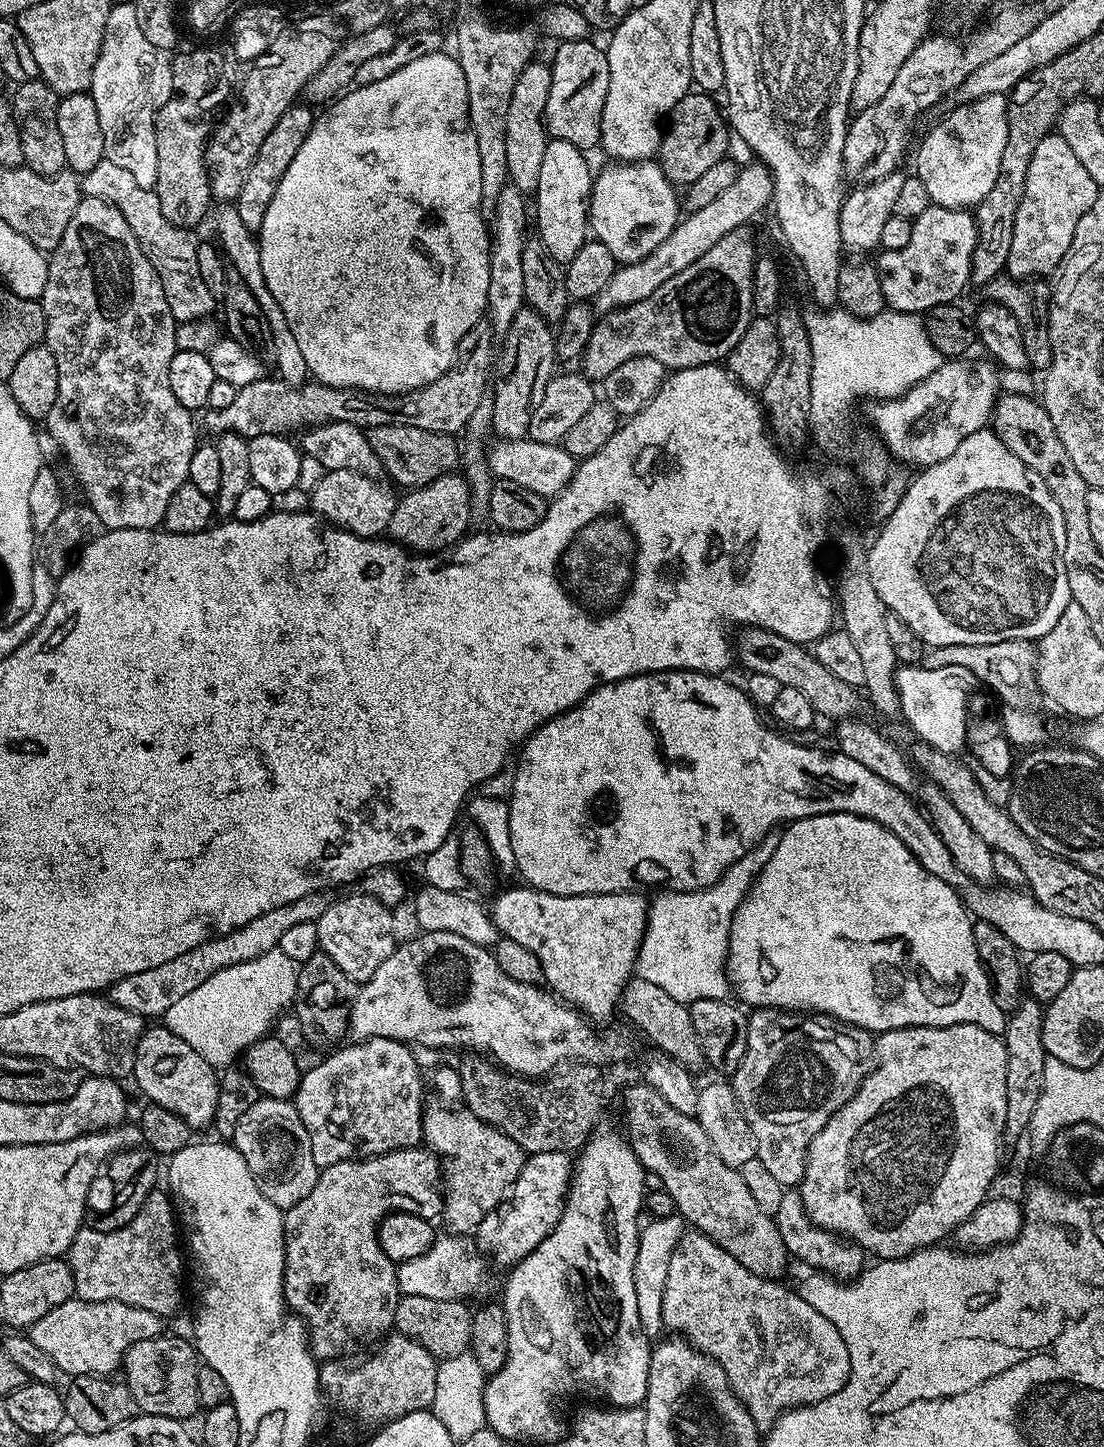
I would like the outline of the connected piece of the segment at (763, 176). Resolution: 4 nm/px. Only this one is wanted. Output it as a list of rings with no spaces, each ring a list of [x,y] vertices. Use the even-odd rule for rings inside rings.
[[[763,162],[755,163],[745,163],[738,178],[734,178],[733,185],[718,198],[714,198],[714,202],[702,206],[702,210],[697,212],[688,212],[672,231],[670,238],[663,240],[650,255],[633,264],[617,267],[610,282],[606,282],[606,290],[602,290],[596,297],[595,307],[607,314],[613,310],[629,308],[631,304],[642,302],[642,298],[650,298],[650,294],[654,294],[662,282],[674,278],[674,274],[682,274],[686,266],[698,262],[698,258],[702,258],[710,246],[722,242],[726,234],[741,231],[748,226],[744,224],[750,223],[764,207],[772,204],[772,176]]]

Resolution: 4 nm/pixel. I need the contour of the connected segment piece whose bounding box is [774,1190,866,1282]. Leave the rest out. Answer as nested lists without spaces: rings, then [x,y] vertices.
[[[785,1191],[782,1203],[778,1205],[775,1217],[778,1226],[778,1234],[782,1234],[782,1242],[786,1246],[789,1257],[801,1260],[804,1264],[809,1264],[809,1269],[817,1273],[830,1276],[834,1280],[845,1282],[855,1280],[866,1267],[866,1253],[863,1248],[859,1248],[837,1236],[834,1232],[827,1232],[825,1228],[819,1228],[812,1219],[806,1215],[806,1206],[802,1206],[802,1198],[799,1191]]]

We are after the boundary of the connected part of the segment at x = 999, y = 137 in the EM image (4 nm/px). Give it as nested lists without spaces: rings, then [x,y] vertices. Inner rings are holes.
[[[986,94],[986,98],[978,98],[969,104],[955,105],[951,109],[953,112],[946,113],[929,130],[916,152],[914,175],[922,178],[933,204],[943,208],[972,210],[982,202],[982,198],[986,198],[986,194],[990,194],[994,182],[998,182],[1002,166],[1002,150],[1006,150],[1008,101],[1009,97],[1005,94]]]

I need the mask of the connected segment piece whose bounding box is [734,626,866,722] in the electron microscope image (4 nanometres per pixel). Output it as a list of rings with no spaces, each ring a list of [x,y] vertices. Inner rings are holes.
[[[745,627],[740,637],[735,637],[734,652],[752,672],[765,676],[768,680],[777,680],[775,683],[781,688],[799,690],[814,706],[817,717],[824,716],[831,722],[839,722],[857,715],[860,707],[865,707],[866,700],[857,689],[851,688],[846,682],[834,678],[818,658],[814,658],[805,645],[790,642],[790,638],[782,638],[782,634],[774,634],[765,628]]]

